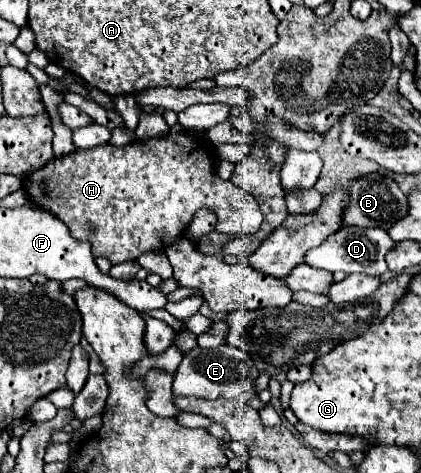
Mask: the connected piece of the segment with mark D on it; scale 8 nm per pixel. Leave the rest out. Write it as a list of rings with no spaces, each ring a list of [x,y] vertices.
[[[343,226],[341,230],[331,234],[321,246],[309,250],[307,256],[305,256],[305,262],[313,268],[323,268],[323,270],[329,270],[329,272],[343,270],[347,274],[361,272],[361,274],[369,274],[369,276],[381,276],[381,274],[387,272],[385,256],[387,256],[389,250],[393,250],[393,246],[395,246],[395,242],[381,228]]]

